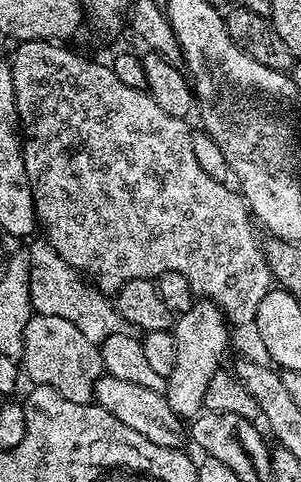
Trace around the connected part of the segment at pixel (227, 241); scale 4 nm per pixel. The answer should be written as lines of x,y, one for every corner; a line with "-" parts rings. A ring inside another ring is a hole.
185,120
172,127
174,129
172,137
166,137
160,125
158,139
146,139
146,137
140,139
140,135
136,135
136,141
128,141
128,143
108,141
108,129
92,129
92,121
26,121
23,125
28,125
28,129
34,129
34,133
29,133
24,138
22,149
30,194
34,200
34,216
41,232
59,253
59,258
64,263
89,278
99,292
105,295
117,294
131,283
146,283
151,279
159,279
158,277
164,276
165,273
179,273
190,284
195,298
205,299
211,301
213,305
219,305
231,326
254,325
254,316
260,307
260,299
264,299
264,295
268,295
272,288
272,276
269,263
266,261
265,248
260,241
258,245
258,237
254,234
256,225
241,192
235,191
229,184
221,185
216,179
212,179
204,168
200,167
200,162
196,159
192,149
192,129

